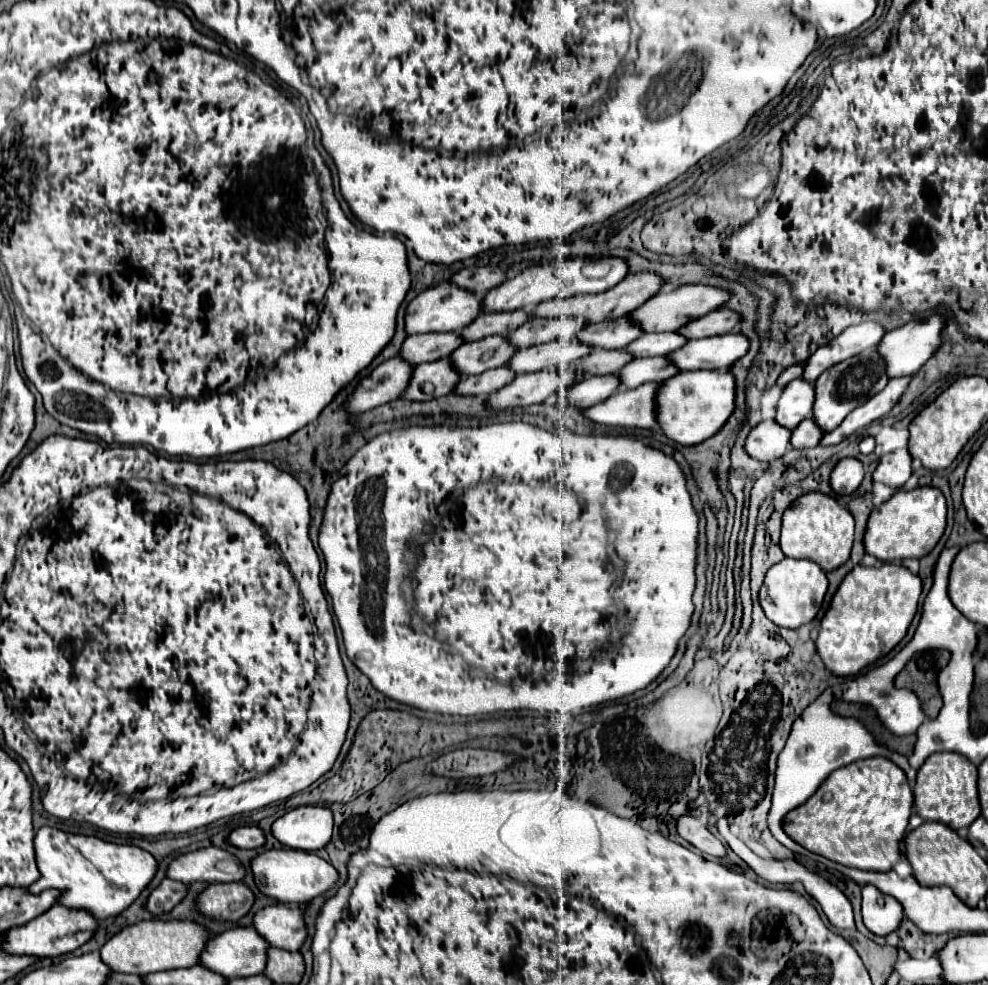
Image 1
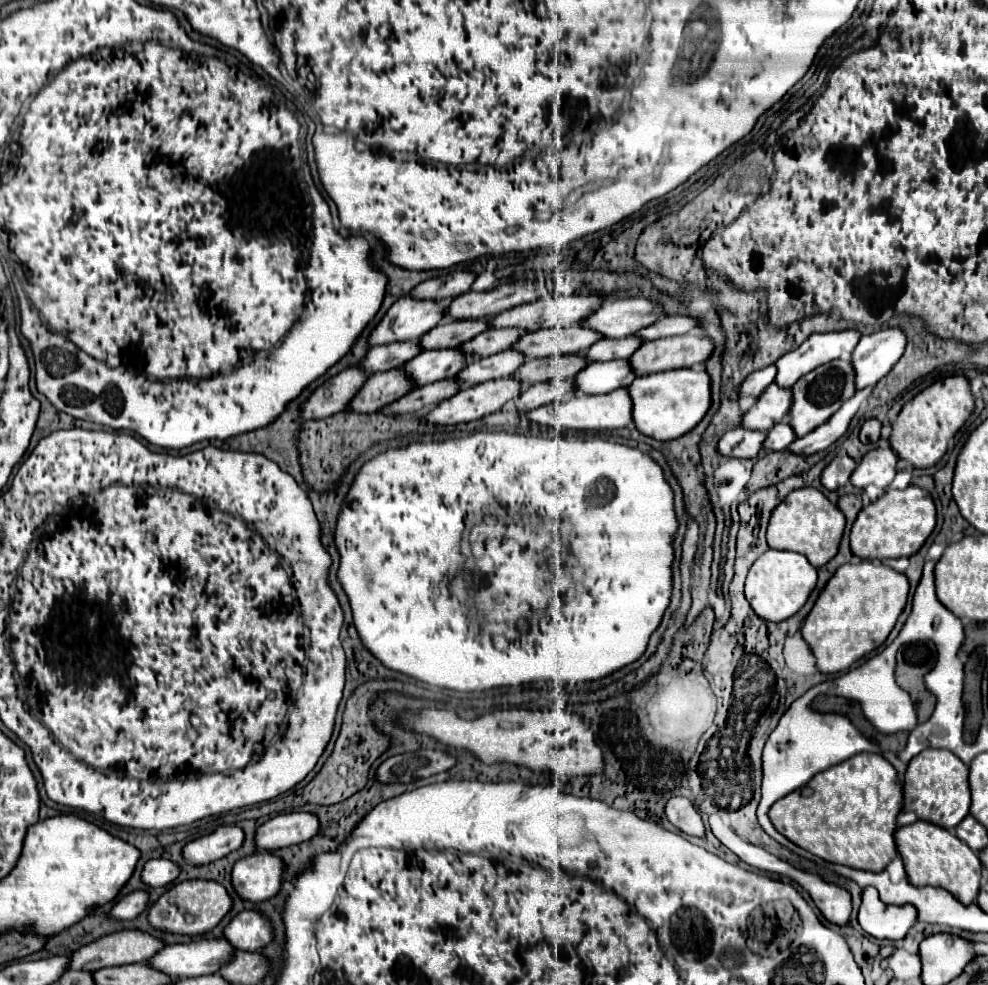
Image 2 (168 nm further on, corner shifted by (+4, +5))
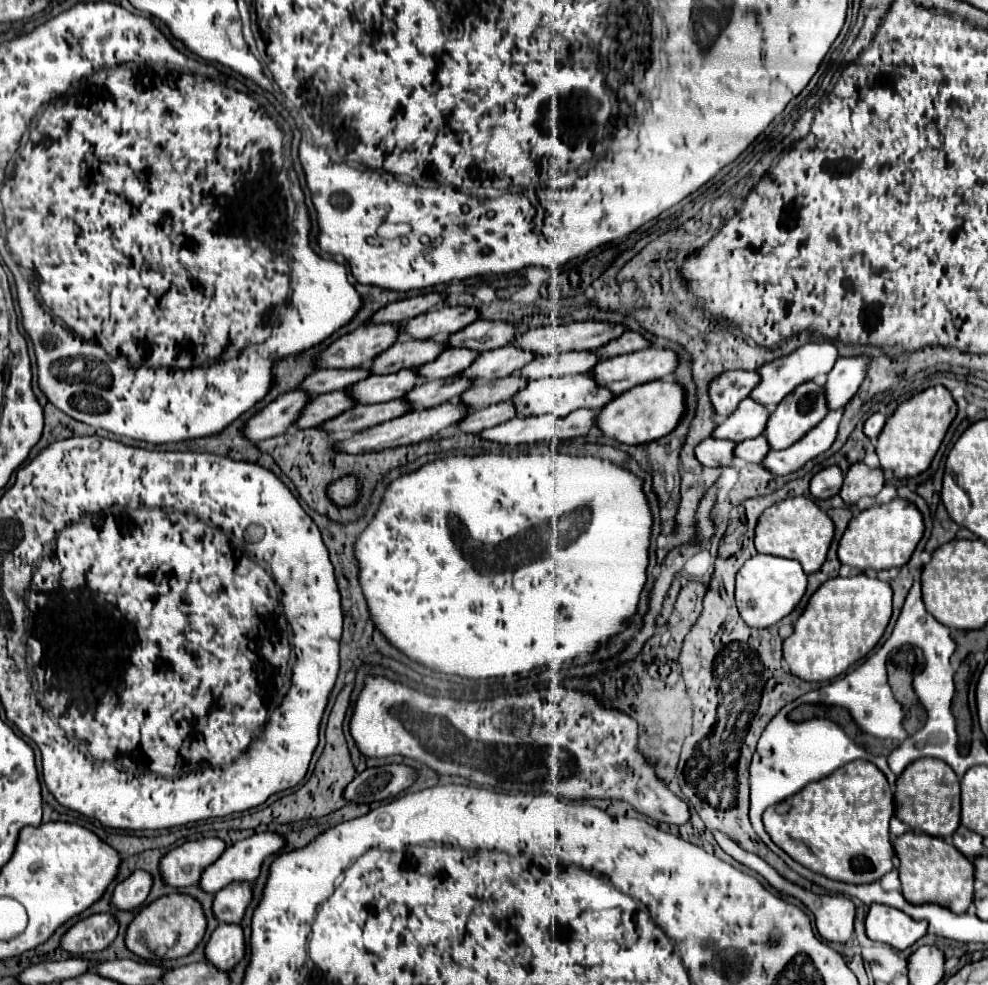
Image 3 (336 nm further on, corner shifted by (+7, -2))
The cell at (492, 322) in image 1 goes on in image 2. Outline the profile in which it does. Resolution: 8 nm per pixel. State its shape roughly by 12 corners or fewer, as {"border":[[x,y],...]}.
{"border":[[447,320],[427,332],[423,350],[457,348],[489,320]]}

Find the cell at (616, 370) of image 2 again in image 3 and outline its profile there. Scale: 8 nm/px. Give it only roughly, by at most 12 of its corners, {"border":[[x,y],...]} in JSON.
{"border":[[590,373],[526,383],[516,415],[602,409],[612,393]]}

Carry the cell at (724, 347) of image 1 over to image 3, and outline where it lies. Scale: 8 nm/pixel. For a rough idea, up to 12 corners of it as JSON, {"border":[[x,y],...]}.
{"border":[[646,347],[604,359],[590,373],[620,395],[672,375],[674,351]]}

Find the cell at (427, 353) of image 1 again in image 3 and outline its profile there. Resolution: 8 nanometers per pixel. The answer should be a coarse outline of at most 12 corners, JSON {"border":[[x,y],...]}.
{"border":[[322,369],[300,381],[310,395],[342,391],[370,373],[356,369]]}

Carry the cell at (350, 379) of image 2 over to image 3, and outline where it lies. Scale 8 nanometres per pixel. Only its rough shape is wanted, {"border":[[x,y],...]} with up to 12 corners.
{"border":[[290,391],[246,421],[252,443],[286,433],[310,395]]}

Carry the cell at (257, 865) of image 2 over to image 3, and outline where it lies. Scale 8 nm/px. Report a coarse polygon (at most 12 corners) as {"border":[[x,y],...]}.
{"border":[[230,883],[214,895],[220,923],[240,923],[252,899],[250,883]]}

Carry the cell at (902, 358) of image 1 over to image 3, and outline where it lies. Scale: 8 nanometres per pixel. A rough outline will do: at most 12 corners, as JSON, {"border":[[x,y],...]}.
{"border":[[840,357],[826,377],[830,411],[844,407],[866,377],[866,357]]}

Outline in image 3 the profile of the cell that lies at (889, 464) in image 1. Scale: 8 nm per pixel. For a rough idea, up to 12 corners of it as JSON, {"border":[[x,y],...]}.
{"border":[[854,463],[844,475],[840,497],[854,505],[876,497],[884,471]]}

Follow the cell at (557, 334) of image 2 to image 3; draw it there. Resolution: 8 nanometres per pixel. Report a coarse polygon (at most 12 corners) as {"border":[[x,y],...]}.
{"border":[[514,345],[480,353],[466,371],[474,381],[512,375],[532,359]]}

